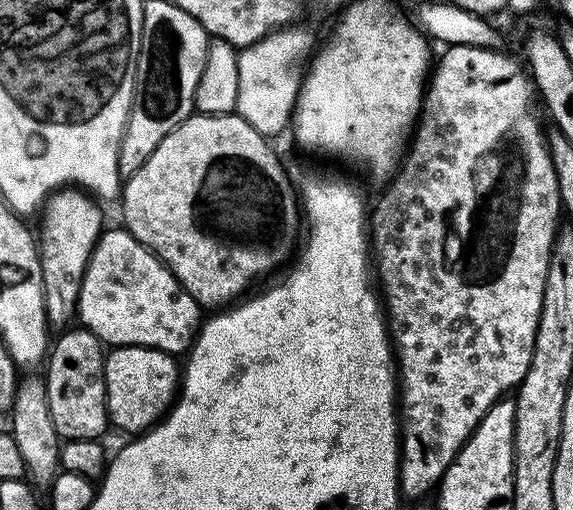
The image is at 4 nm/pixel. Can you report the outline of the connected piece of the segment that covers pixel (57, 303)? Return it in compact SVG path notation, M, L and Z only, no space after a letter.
M65 186L53 192L42 205L38 247L44 287L45 318L53 329L63 329L69 323L67 320L77 315L76 303L82 288L84 271L90 262L96 241L106 228L99 207L101 208L101 205L89 193L75 186Z

